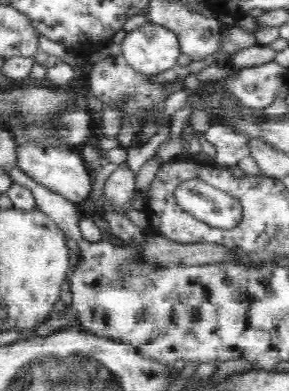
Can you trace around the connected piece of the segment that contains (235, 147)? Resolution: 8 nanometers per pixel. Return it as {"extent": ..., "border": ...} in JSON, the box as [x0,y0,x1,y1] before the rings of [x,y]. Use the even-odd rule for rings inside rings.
{"extent":[204,123,249,165],"border":[[[221,123],[209,125],[204,133],[205,138],[217,149],[215,164],[237,165],[245,156],[249,156],[248,140],[237,133],[231,133]]]}

